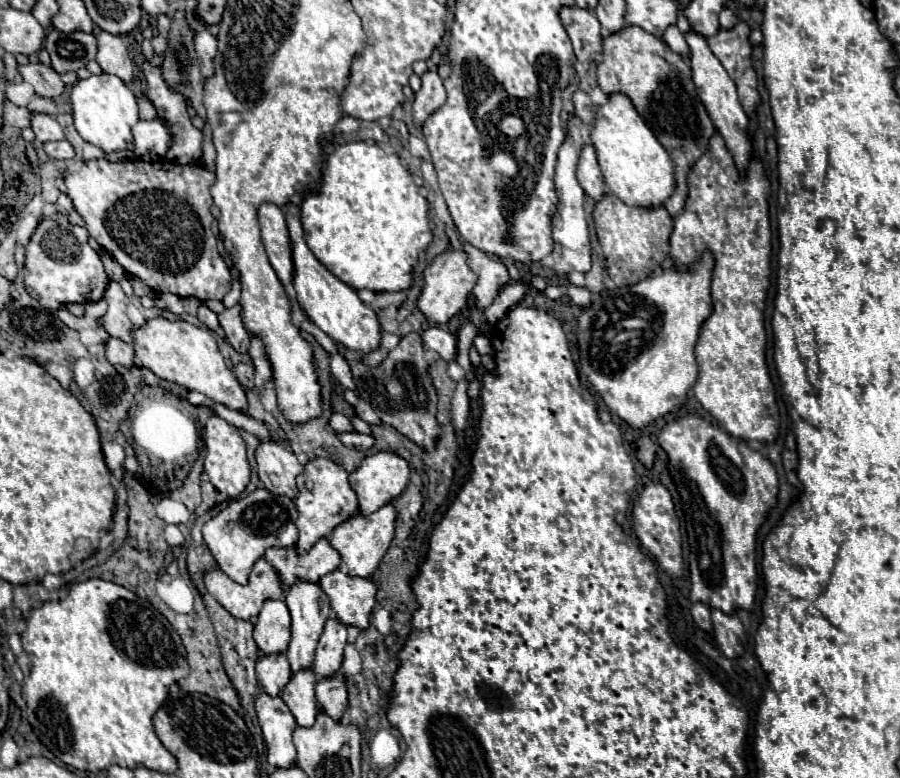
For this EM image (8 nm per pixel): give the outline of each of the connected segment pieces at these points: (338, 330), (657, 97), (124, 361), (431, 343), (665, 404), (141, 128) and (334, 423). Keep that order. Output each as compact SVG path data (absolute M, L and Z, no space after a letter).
M294 203L286 205L286 225L290 233L290 245L292 245L292 261L294 261L294 289L296 299L302 307L302 311L310 317L314 325L318 325L328 337L332 337L336 343L352 349L368 353L380 345L380 325L376 319L376 313L358 299L356 291L342 283L338 277L334 277L308 249L304 241L304 231L300 223L300 209Z
M626 25L602 39L602 61L598 63L598 85L608 93L624 93L634 103L644 123L652 129L676 165L676 191L664 203L670 215L682 211L686 199L686 173L706 153L708 139L714 133L714 123L696 95L690 65L674 53L660 37L644 31L638 25Z
M110 337L106 341L106 359L112 363L112 365L124 365L124 367L132 367L134 365L134 347L122 339L116 339L116 337Z
M430 327L422 333L422 345L426 351L436 351L442 359L450 361L456 357L456 335L440 327Z
M704 253L702 261L694 265L694 271L662 271L636 285L604 289L594 295L592 305L578 317L578 347L580 367L604 403L620 419L632 427L646 427L650 421L674 411L684 399L686 391L694 385L698 365L694 359L694 345L702 321L712 313L710 305L710 273L714 259Z
M138 121L132 127L134 135L134 155L142 161L152 161L154 157L164 157L164 151L170 145L170 135L166 127L158 121Z
M332 413L332 417L330 417L330 427L332 427L336 433L340 433L340 431L352 431L350 419L344 417L344 415L340 415L340 413Z

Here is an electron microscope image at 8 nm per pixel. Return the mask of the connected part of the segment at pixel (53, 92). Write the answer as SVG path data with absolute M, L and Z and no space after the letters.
M30 61L26 65L18 65L18 71L26 83L30 83L40 97L58 97L64 91L64 83L54 69L42 65L38 61Z

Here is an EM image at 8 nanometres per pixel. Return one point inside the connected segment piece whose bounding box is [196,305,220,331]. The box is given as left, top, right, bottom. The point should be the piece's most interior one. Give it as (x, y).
(205, 315)

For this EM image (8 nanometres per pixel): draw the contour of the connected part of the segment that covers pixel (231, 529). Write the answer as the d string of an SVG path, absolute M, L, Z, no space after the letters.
M254 489L252 493L248 493L242 499L234 499L228 503L228 507L218 513L216 517L212 517L204 527L202 527L202 535L204 541L210 549L210 553L214 555L218 567L236 583L246 583L248 575L252 571L252 565L264 555L264 551L268 547L292 547L298 541L298 527L296 521L298 519L298 509L296 509L296 501L286 497L286 495L274 495L268 489Z

